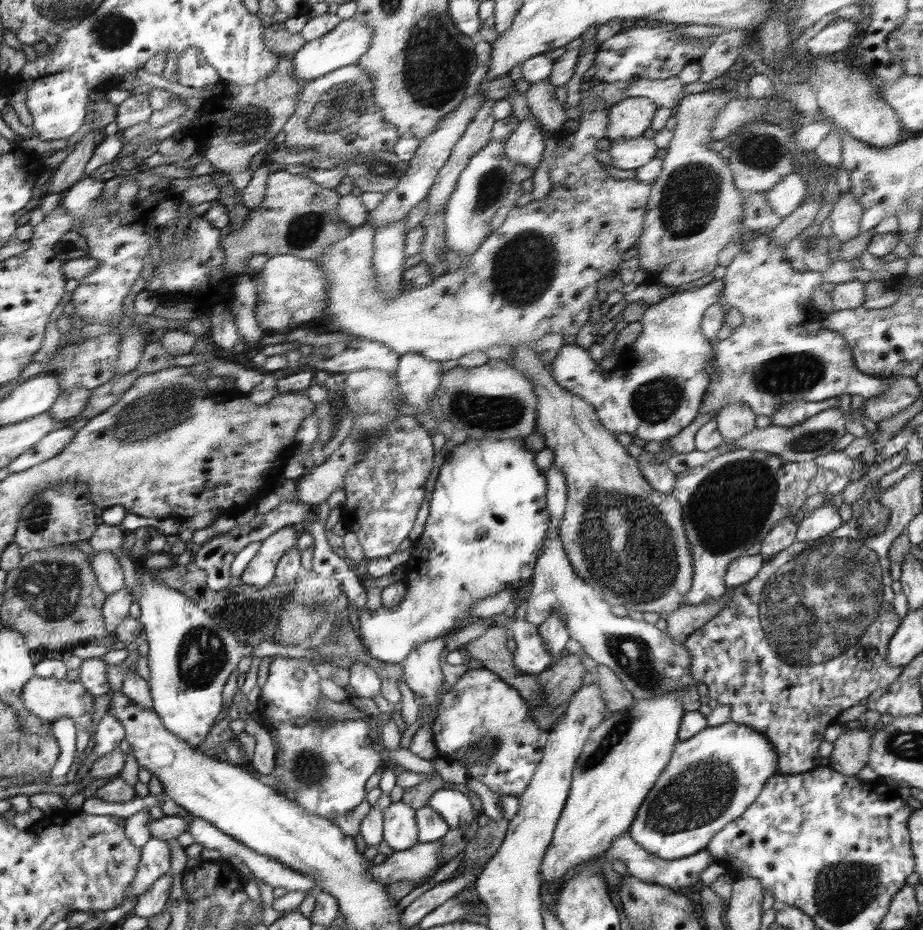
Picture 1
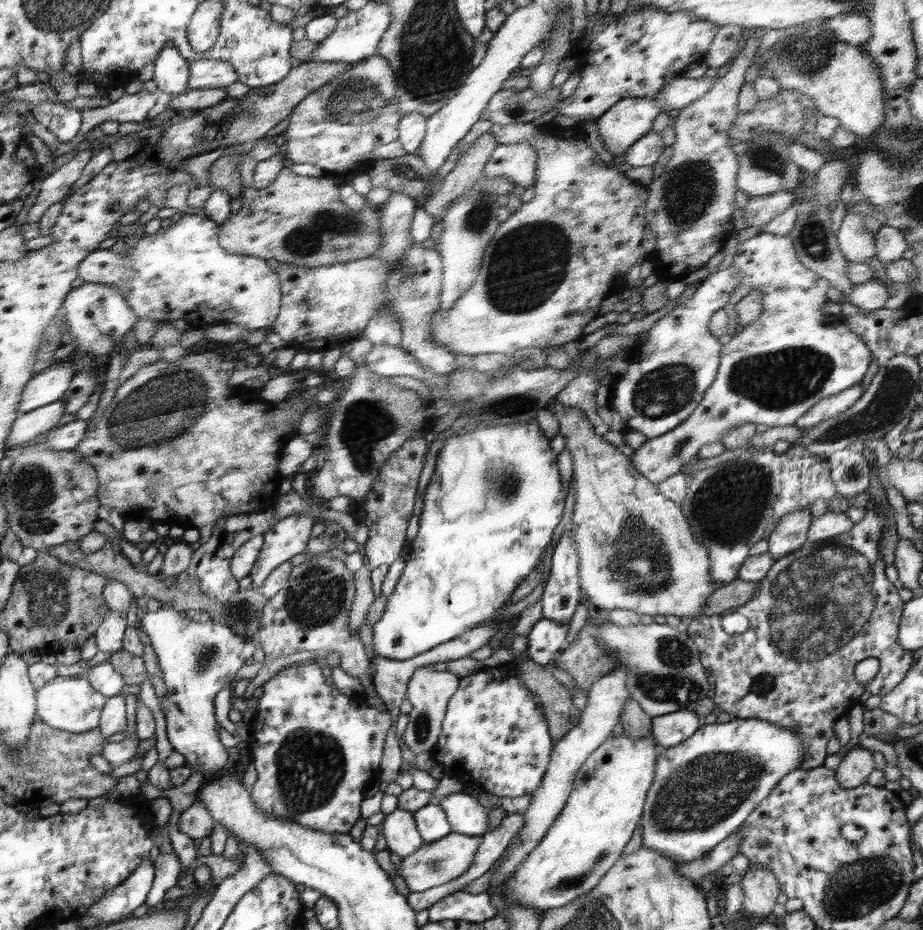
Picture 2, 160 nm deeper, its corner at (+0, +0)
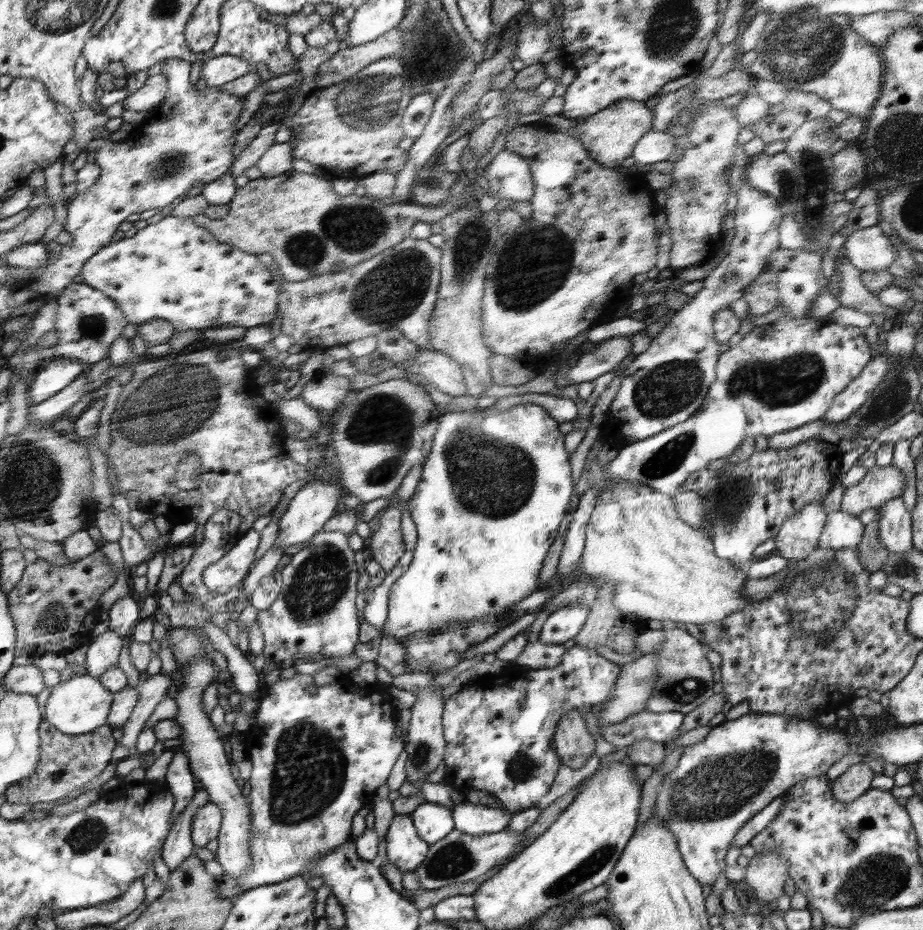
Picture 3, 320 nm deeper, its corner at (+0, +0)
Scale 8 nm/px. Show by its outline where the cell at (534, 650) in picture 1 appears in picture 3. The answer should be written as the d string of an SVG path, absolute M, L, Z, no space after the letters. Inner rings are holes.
M572 604L550 613L539 632L539 640L548 644L570 645L582 630L590 608L583 604Z

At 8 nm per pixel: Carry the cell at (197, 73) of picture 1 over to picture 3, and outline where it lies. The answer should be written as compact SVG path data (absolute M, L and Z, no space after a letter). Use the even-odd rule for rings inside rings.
M232 55L217 56L204 61L199 68L199 76L203 76L206 86L222 87L228 82L236 81L251 71L252 64L242 57Z

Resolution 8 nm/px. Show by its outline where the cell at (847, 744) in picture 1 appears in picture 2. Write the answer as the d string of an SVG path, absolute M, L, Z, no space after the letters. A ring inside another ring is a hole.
M859 743L844 756L838 769L835 770L835 779L841 787L855 789L867 782L867 778L875 768L872 751Z

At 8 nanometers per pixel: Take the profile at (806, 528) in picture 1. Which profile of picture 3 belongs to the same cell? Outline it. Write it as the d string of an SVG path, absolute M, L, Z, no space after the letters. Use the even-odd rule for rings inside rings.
M842 510L831 511L819 536L820 549L857 548L864 538L865 524L857 516Z

